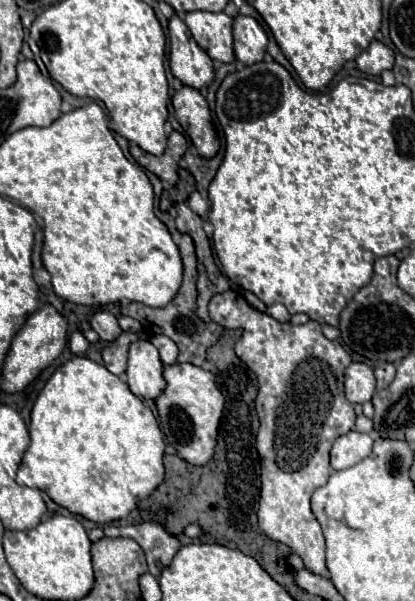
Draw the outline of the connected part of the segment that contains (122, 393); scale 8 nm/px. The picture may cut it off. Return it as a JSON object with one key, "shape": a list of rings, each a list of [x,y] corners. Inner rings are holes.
{"shape":[[[74,356],[62,364],[46,382],[32,408],[30,446],[22,458],[16,482],[46,492],[68,512],[84,516],[96,524],[106,524],[128,516],[142,498],[164,478],[164,438],[152,410],[130,392],[130,388],[102,364]]]}

